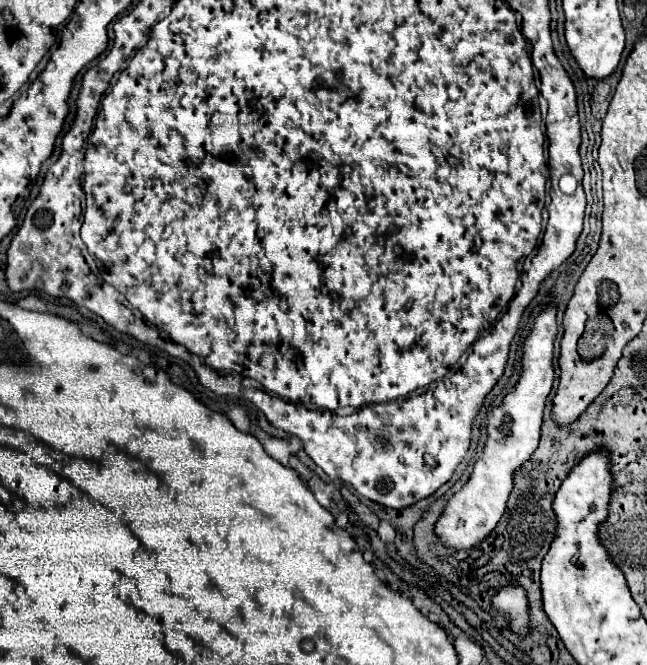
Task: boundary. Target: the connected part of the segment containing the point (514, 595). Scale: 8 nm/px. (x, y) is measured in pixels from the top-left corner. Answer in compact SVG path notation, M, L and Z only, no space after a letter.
M518 584L504 586L492 596L490 604L494 610L504 610L510 632L520 636L526 636L530 632L530 604L524 586Z

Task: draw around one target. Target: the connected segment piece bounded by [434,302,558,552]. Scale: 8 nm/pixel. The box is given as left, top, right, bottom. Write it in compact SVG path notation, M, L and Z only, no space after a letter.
M550 302L534 320L532 332L528 334L522 348L522 372L514 388L502 398L502 404L492 408L486 420L486 446L482 456L476 460L468 482L456 492L444 506L442 516L436 522L436 536L444 548L450 552L470 550L482 540L486 540L502 514L506 512L506 502L514 486L514 472L532 456L538 448L542 412L546 398L552 390L554 368L552 368L552 348L558 334L556 326L556 302Z

